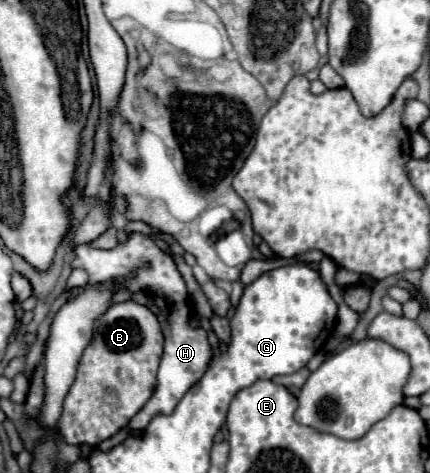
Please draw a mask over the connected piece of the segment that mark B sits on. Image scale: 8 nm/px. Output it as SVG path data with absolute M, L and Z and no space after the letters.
M131 300L109 306L105 314L95 320L93 338L79 360L77 376L63 400L63 414L55 432L67 444L97 446L99 442L111 438L151 398L157 384L161 354L161 326L147 306Z

